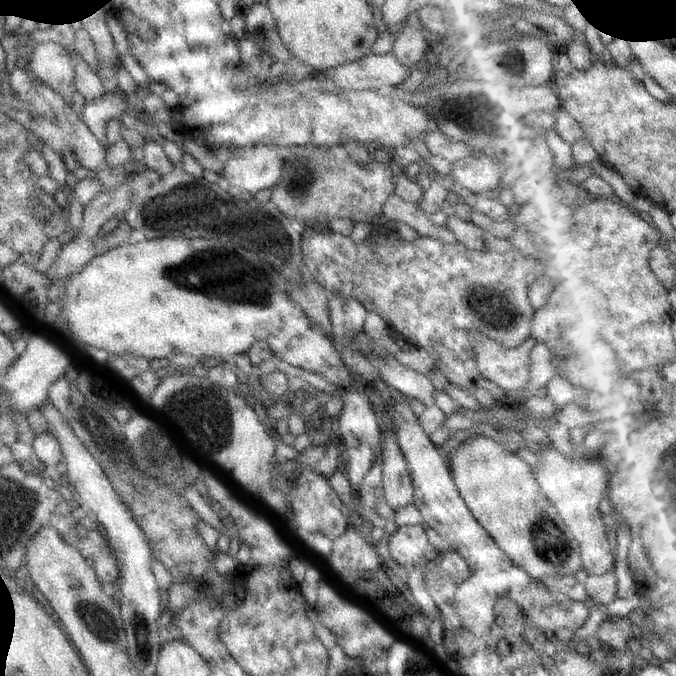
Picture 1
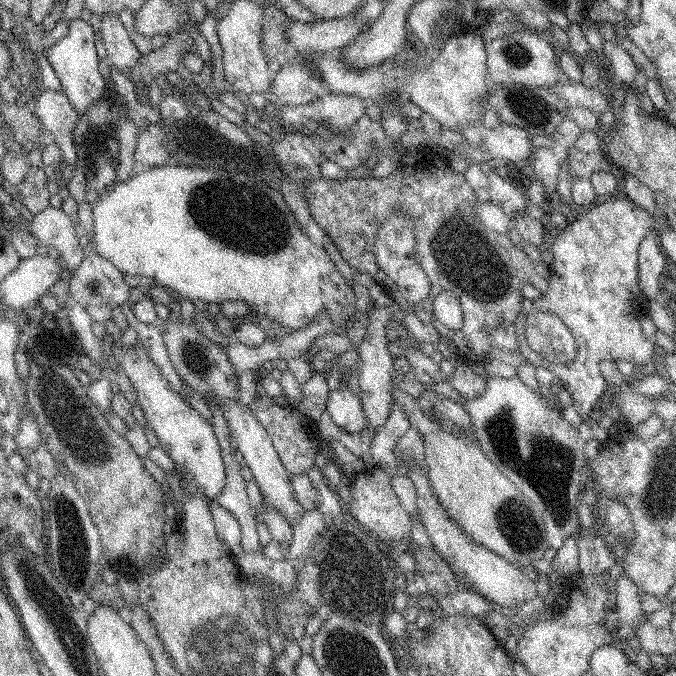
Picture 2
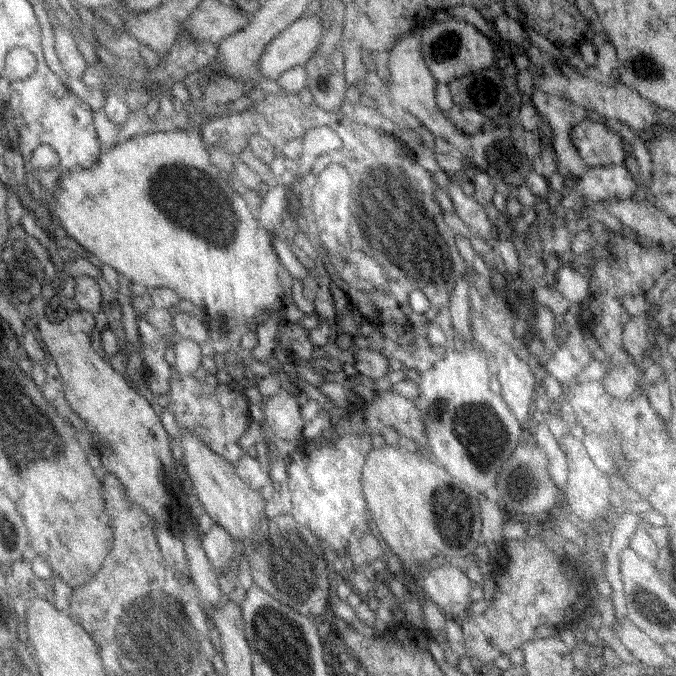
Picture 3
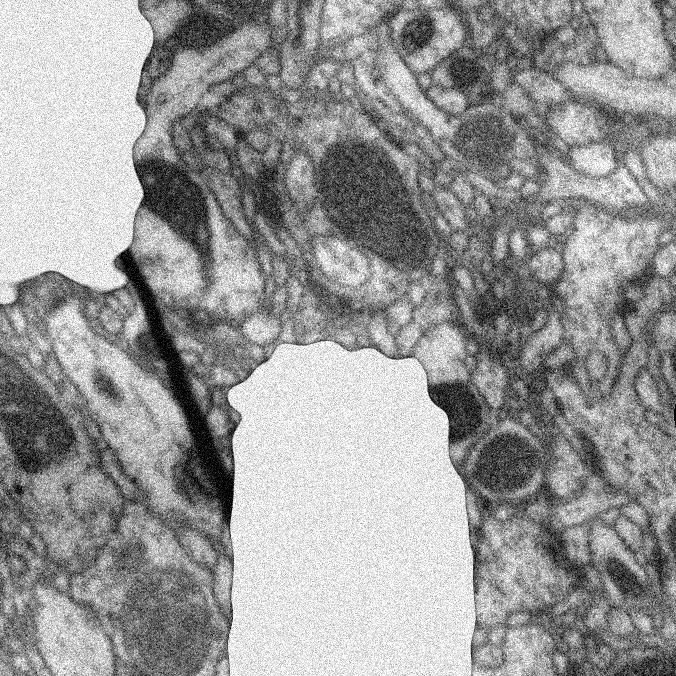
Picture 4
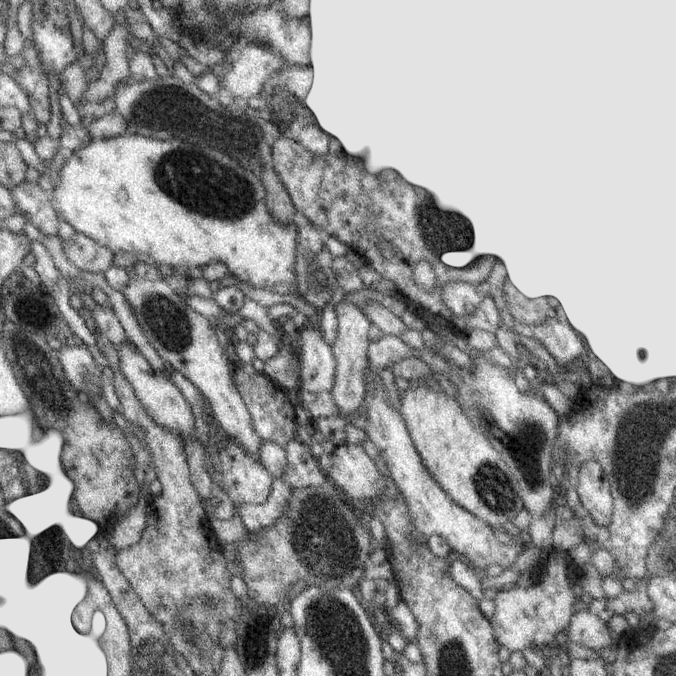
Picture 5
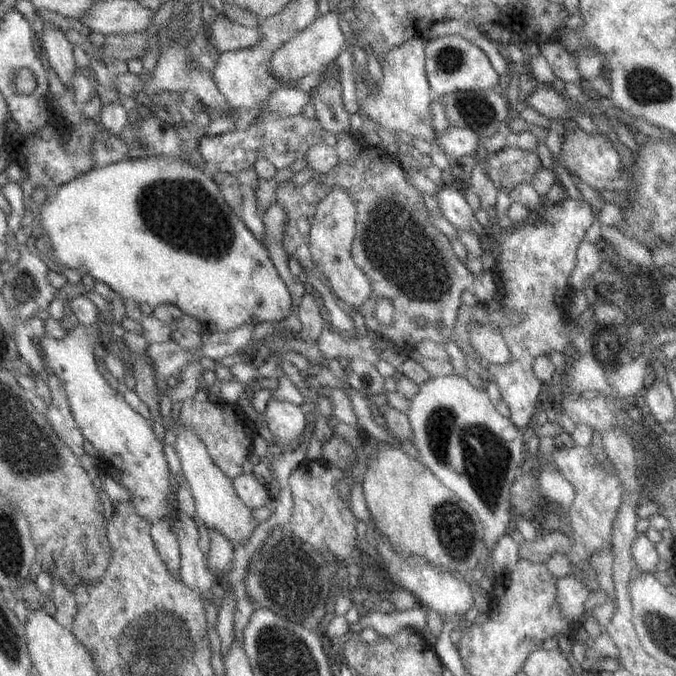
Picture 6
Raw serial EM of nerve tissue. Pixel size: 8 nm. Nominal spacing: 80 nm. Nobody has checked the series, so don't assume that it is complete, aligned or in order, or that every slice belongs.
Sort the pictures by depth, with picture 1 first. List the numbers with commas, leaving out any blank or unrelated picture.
1, 5, 2, 6, 3, 4

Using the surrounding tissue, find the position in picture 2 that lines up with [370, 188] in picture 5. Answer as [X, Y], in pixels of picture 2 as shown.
[396, 220]

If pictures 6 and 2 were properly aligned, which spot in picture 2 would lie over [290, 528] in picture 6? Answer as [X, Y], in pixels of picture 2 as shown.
[354, 529]

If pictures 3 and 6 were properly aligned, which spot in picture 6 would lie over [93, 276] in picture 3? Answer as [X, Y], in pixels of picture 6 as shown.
[93, 295]

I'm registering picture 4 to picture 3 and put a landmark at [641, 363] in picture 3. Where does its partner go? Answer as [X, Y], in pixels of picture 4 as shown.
[623, 344]

